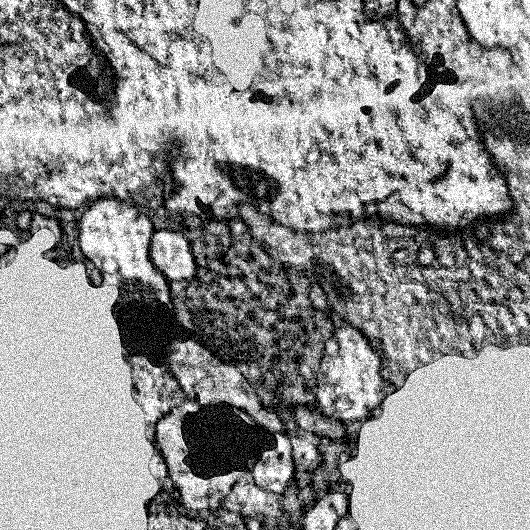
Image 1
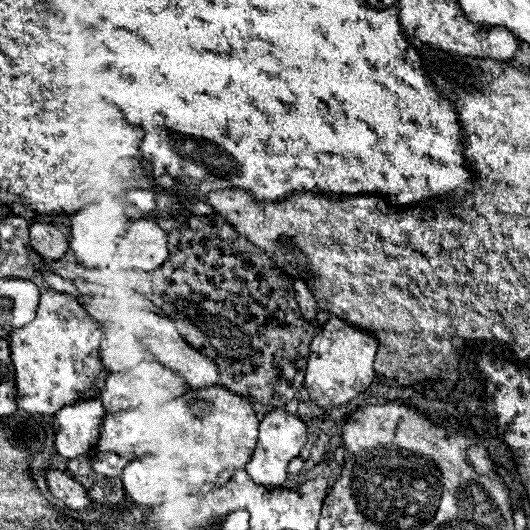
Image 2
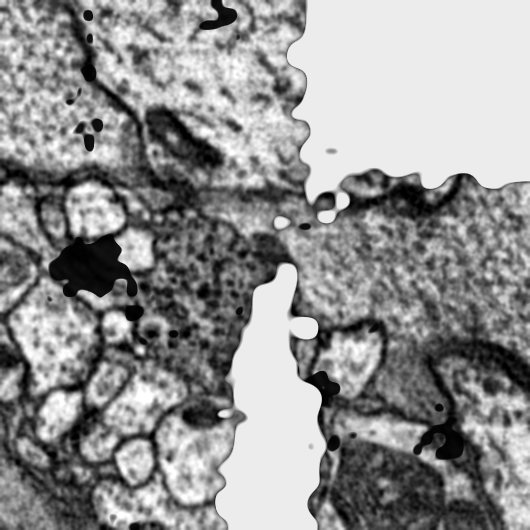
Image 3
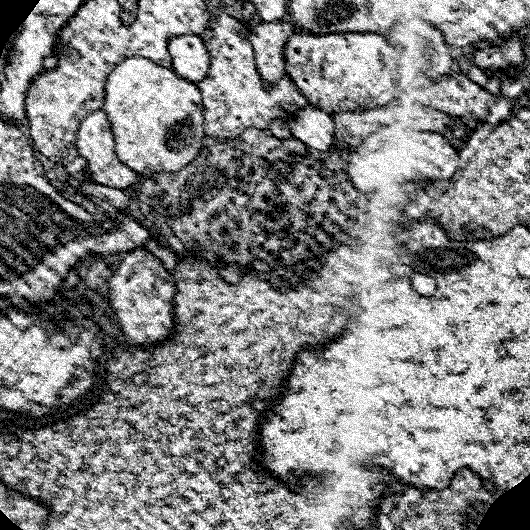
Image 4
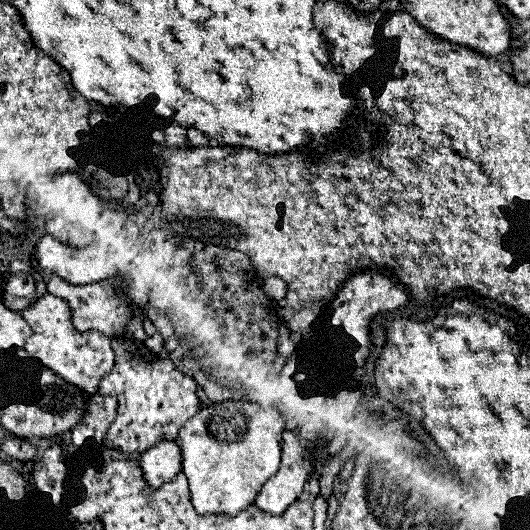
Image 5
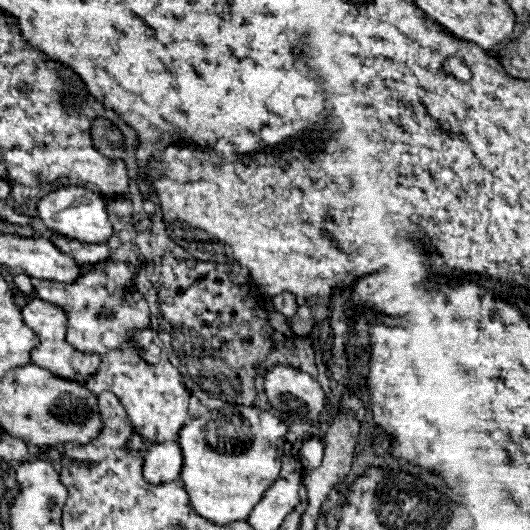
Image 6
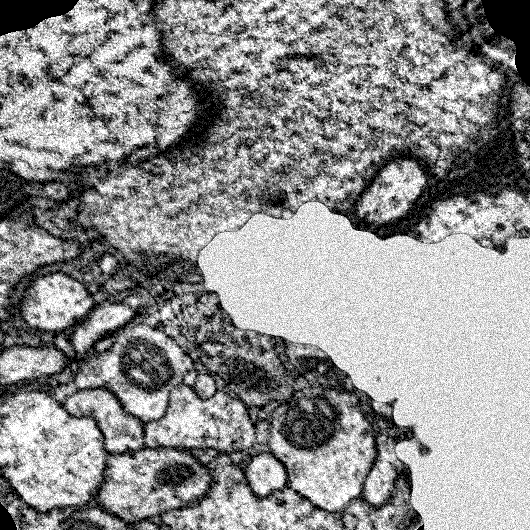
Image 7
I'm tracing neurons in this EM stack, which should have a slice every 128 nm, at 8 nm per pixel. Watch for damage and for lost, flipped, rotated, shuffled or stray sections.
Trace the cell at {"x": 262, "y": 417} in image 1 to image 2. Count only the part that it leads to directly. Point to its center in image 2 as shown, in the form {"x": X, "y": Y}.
{"x": 154, "y": 327}

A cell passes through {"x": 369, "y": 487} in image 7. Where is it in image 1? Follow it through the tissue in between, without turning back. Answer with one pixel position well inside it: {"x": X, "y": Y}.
{"x": 274, "y": 467}

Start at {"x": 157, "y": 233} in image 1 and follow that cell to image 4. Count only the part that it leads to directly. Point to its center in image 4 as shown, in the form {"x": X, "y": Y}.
{"x": 370, "y": 161}

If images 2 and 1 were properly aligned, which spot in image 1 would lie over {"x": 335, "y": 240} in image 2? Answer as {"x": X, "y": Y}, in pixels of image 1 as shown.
{"x": 346, "y": 250}

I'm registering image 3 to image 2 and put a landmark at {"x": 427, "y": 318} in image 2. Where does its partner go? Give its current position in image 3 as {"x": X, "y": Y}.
{"x": 425, "y": 338}

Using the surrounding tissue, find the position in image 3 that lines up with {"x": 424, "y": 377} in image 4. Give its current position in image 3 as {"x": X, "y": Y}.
{"x": 264, "y": 67}

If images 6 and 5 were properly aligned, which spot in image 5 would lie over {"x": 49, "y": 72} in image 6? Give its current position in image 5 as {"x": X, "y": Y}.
{"x": 39, "y": 57}

